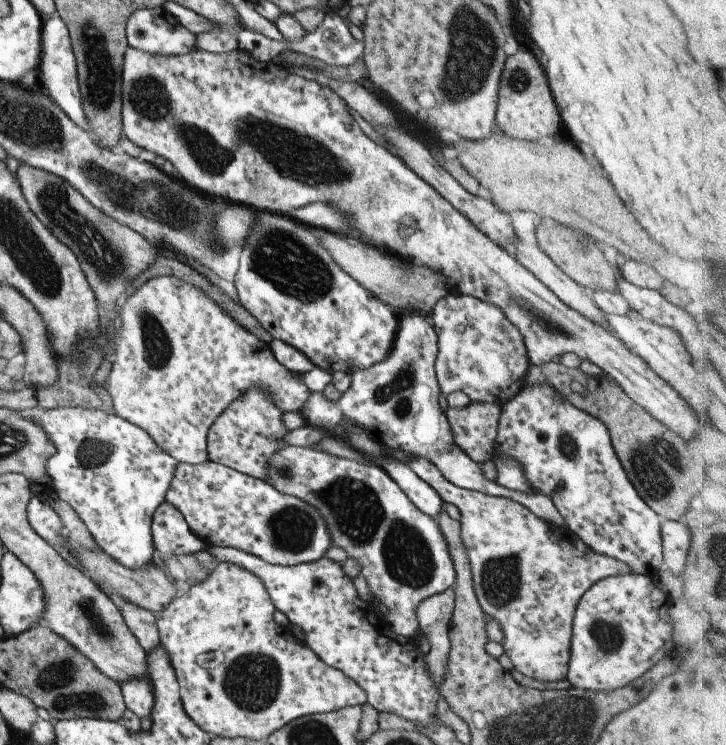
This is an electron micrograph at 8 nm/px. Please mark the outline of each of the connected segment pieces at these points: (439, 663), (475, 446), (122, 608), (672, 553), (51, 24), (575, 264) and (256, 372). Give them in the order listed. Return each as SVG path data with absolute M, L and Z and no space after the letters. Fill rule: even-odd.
M452 588L423 599L414 608L418 624L417 632L429 645L429 651L423 655L423 666L437 692L442 685L442 677L446 673L446 658L449 653L448 632L453 609L454 590Z
M461 391L447 393L442 398L447 423L451 426L453 441L471 459L479 464L487 464L493 458L493 446L497 432L501 402L471 403Z
M117 598L114 599L115 604L117 604L125 626L146 654L158 643L156 618L151 612L139 605L134 605L131 601L116 600Z
M660 521L662 561L676 577L680 576L685 566L691 535L689 522Z
M41 12L41 57L38 82L50 94L50 97L62 108L62 111L89 136L90 128L82 111L78 78L76 73L76 60L71 48L69 33L63 21L57 14L45 15Z
M543 220L536 221L535 238L539 248L548 256L555 266L558 266L571 280L578 285L587 286L589 290L605 290L605 292L618 292L617 281L620 276L619 269L607 263L603 257L601 248L597 248L594 240L589 240L585 235L573 229L551 228L543 223Z
M157 277L143 283L140 287L135 286L131 290L131 294L118 305L117 310L117 327L114 332L115 351L112 356L112 366L109 372L107 382L105 382L105 390L111 398L111 409L115 416L119 416L123 420L127 420L129 424L145 430L149 436L157 443L165 452L169 453L179 463L189 463L196 465L204 463L208 460L206 453L206 432L213 424L213 421L221 414L221 411L230 403L239 393L246 391L251 387L267 387L272 401L283 412L299 412L302 404L307 400L308 390L305 388L294 375L296 373L289 372L283 368L268 349L268 345L261 342L256 336L247 332L237 321L234 321L228 314L224 313L212 300L209 300L204 293L198 289L189 286L185 281L175 277Z

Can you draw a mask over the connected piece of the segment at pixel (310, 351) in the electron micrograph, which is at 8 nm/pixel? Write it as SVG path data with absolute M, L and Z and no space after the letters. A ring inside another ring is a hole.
M253 210L253 214L254 221L241 246L238 269L234 276L234 287L241 307L244 307L257 320L261 328L266 330L273 339L282 340L290 344L293 348L302 352L311 361L311 364L314 364L314 366L317 366L321 370L325 370L329 374L341 371L349 375L355 370L368 369L374 364L380 363L391 350L398 327L397 314L393 312L393 309L382 300L379 300L369 289L363 288L356 280L353 280L353 277L350 277L345 271L341 270L341 267L334 261L334 258L327 252L327 249L320 245L320 238L314 233L312 227L293 220L291 216L279 213Z

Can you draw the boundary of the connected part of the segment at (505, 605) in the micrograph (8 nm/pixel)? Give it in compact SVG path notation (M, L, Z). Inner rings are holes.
M409 457L406 465L437 491L444 503L455 505L460 512L460 537L472 572L475 598L485 615L492 616L504 632L501 644L517 672L549 682L566 678L572 633L572 616L578 600L599 579L632 572L620 560L596 553L578 539L571 529L555 527L533 515L526 507L506 497L464 489L449 482L440 470L423 457Z

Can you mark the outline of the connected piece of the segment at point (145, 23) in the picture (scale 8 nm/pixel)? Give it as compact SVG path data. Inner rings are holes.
M161 7L137 9L124 28L130 47L160 55L184 55L196 48L194 34Z

